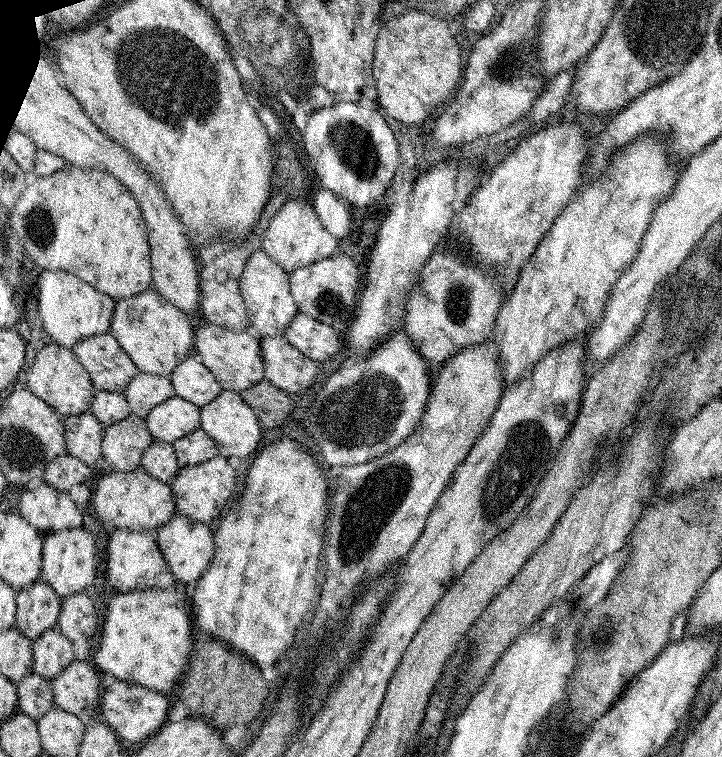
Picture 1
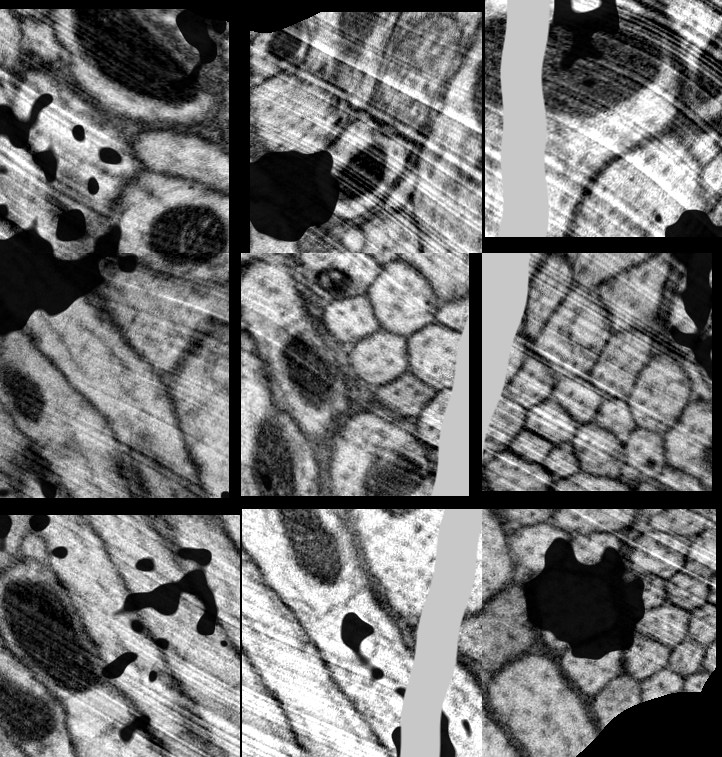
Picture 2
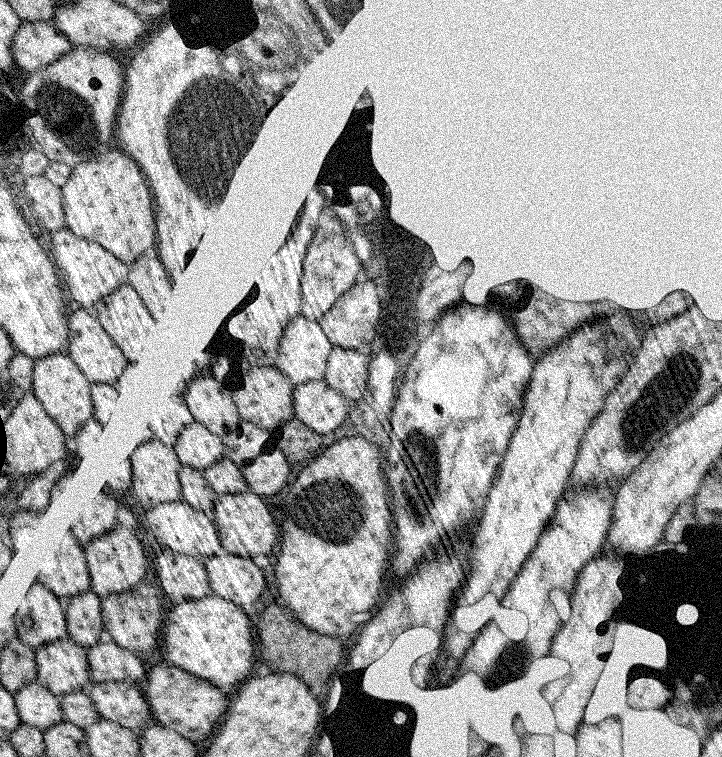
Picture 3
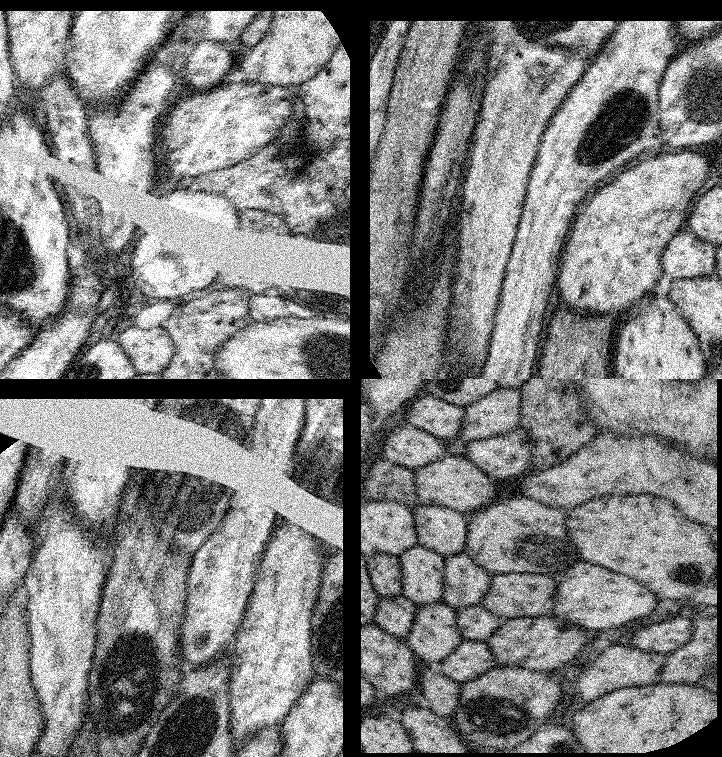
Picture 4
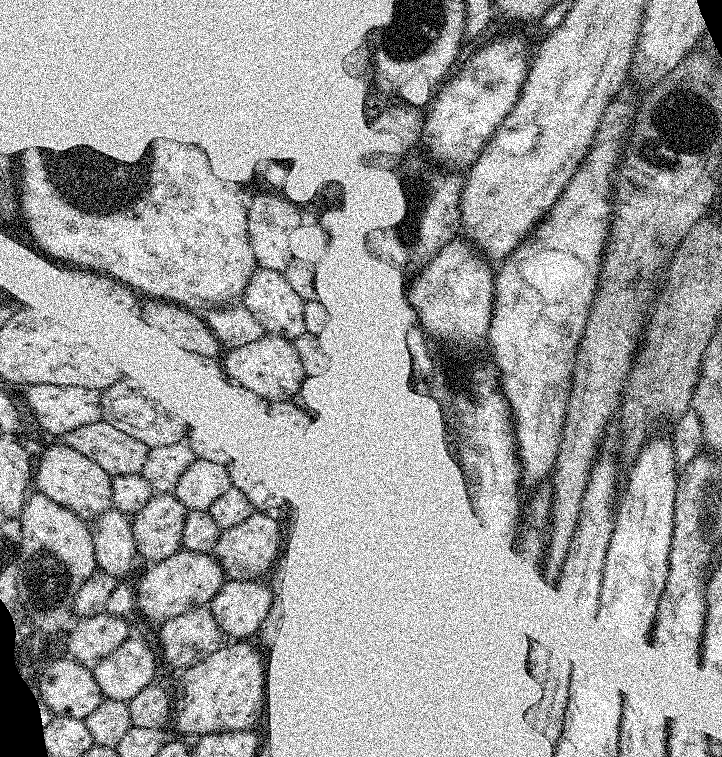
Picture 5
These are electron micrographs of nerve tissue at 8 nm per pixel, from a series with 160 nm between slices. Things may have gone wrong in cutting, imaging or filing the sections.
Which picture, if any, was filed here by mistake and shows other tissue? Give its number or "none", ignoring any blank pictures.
none

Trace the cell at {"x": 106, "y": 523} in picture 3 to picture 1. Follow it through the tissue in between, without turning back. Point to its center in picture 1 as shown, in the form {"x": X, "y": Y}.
{"x": 43, "y": 508}

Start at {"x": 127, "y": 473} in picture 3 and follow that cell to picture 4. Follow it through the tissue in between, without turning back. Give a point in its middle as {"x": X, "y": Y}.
{"x": 472, "y": 659}

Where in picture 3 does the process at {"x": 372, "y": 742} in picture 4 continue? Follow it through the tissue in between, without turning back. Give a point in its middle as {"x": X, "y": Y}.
{"x": 115, "y": 562}

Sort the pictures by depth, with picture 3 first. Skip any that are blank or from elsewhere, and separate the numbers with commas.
3, 2, 5, 1, 4

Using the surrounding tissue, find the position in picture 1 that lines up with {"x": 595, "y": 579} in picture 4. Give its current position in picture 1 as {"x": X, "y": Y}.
{"x": 82, "y": 303}

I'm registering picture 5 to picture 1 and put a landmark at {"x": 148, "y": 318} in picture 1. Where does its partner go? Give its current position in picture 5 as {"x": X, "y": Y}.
{"x": 135, "y": 398}

